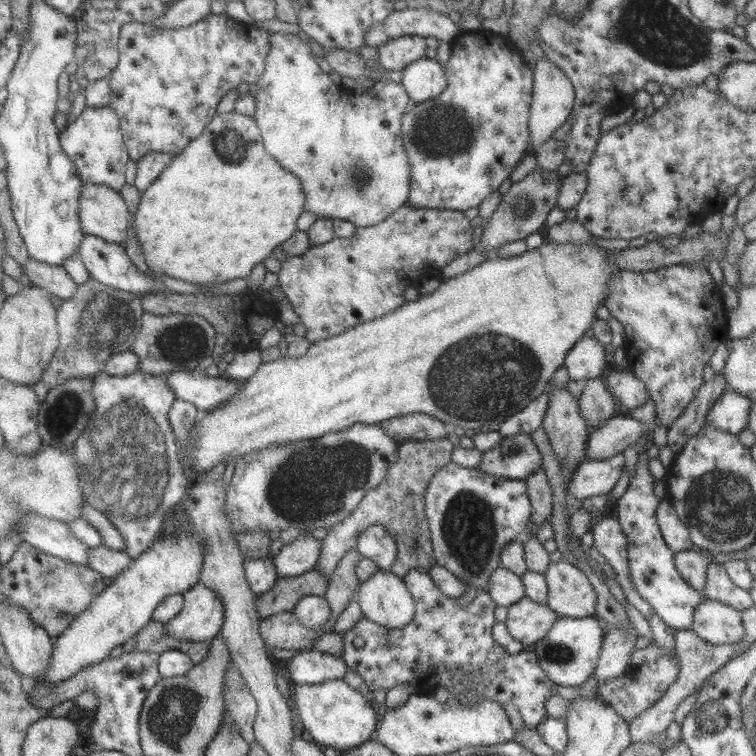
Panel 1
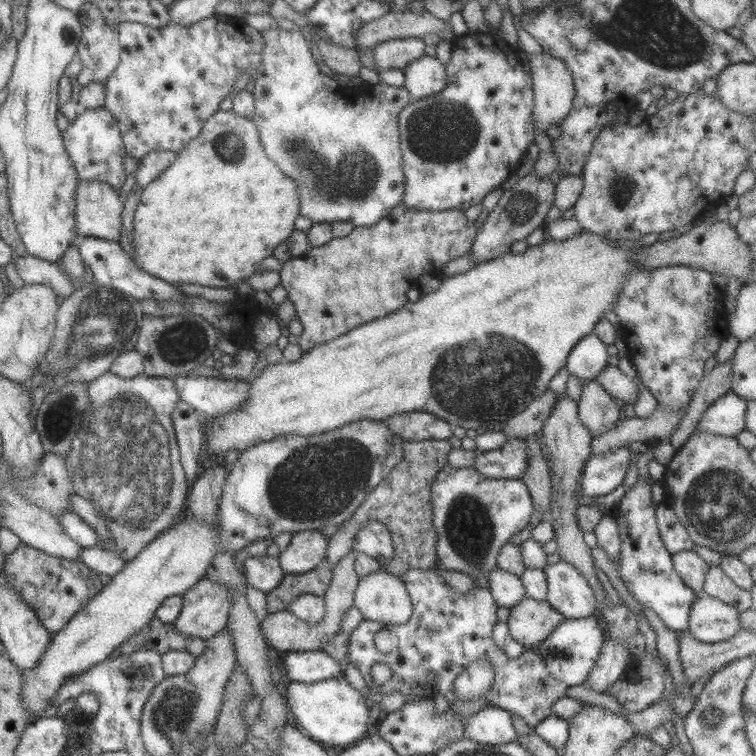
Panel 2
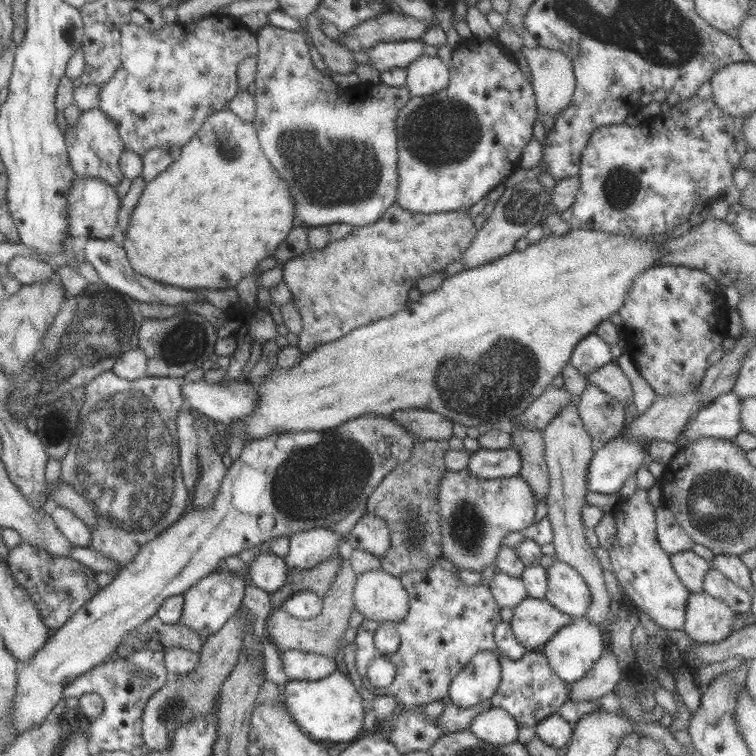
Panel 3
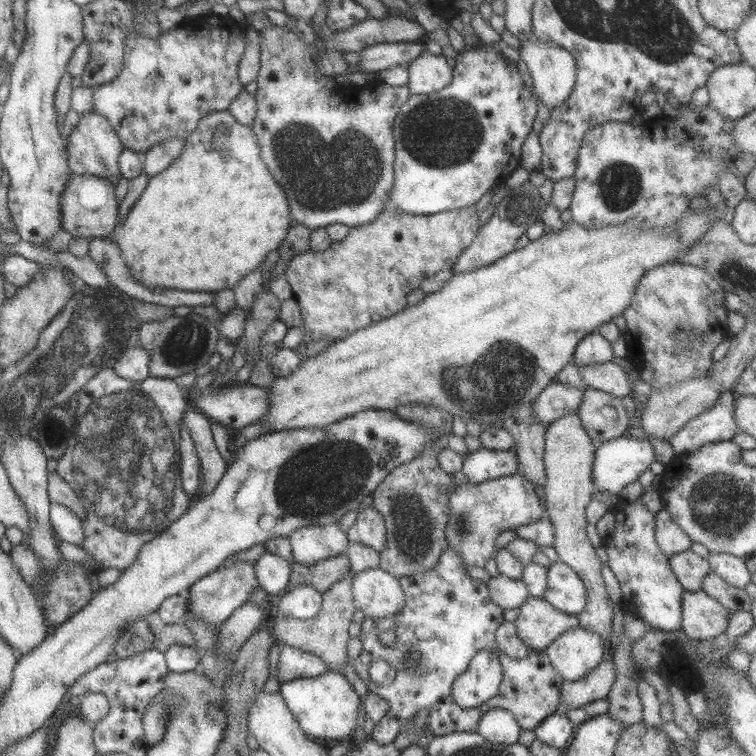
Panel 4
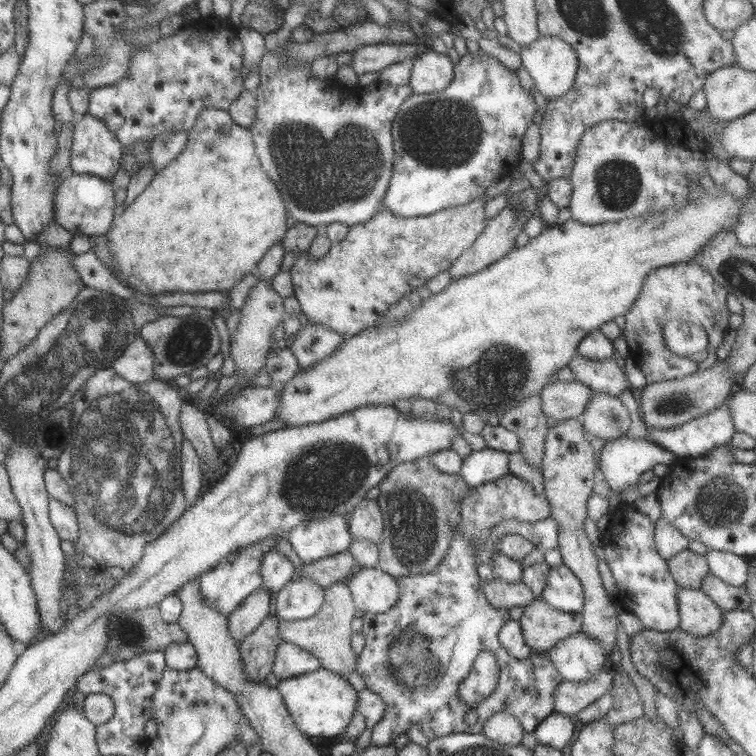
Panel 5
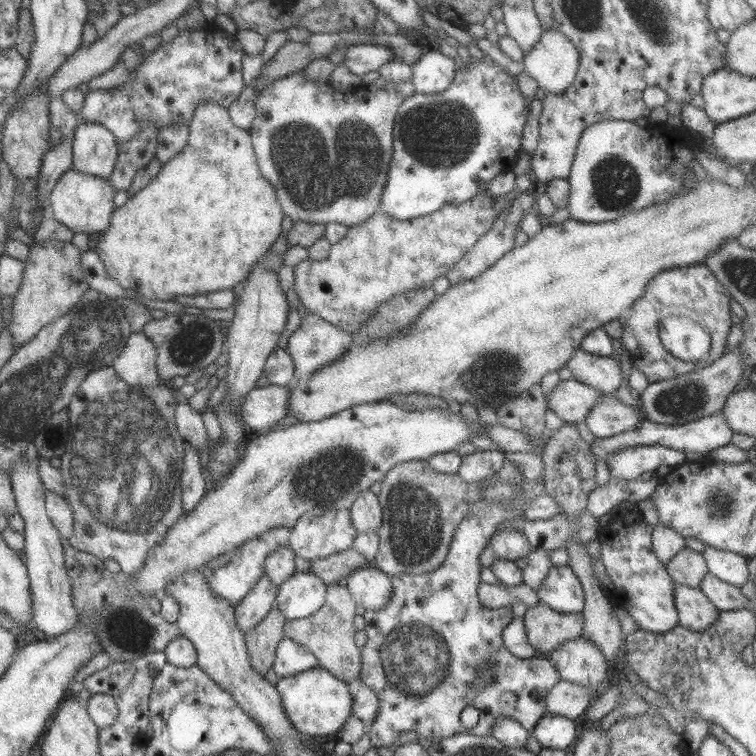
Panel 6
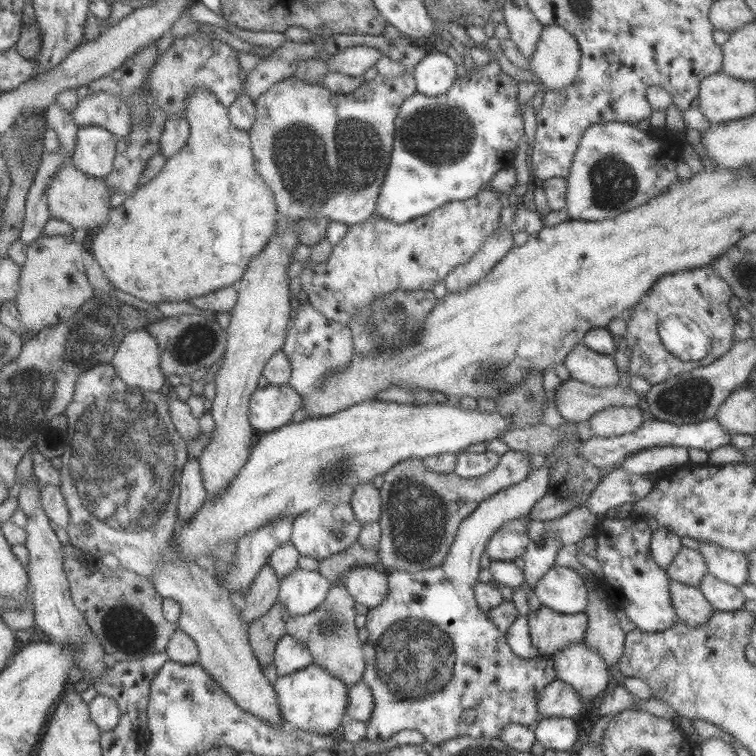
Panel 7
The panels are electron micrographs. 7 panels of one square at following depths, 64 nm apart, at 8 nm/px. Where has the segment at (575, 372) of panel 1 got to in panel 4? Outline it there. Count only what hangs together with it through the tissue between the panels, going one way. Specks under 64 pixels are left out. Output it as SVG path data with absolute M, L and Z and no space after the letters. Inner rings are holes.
M594 331L578 343L573 353L572 363L580 368L585 368L612 361L617 361L612 353L612 343L607 341L598 331Z

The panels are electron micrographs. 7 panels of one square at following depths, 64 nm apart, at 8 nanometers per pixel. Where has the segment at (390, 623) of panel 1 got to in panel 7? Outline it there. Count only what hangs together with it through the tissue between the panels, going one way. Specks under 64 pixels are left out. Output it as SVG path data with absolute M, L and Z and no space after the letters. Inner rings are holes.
M357 566L345 575L352 599L368 609L378 608L388 595L388 576L379 567Z

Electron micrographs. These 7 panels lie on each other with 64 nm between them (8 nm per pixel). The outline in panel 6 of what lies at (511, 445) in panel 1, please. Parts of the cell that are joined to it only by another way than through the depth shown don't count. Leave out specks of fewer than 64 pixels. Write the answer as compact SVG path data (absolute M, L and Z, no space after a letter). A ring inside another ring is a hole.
M477 450L470 455L464 455L457 472L466 482L478 482L492 477L502 469L506 457L502 450Z

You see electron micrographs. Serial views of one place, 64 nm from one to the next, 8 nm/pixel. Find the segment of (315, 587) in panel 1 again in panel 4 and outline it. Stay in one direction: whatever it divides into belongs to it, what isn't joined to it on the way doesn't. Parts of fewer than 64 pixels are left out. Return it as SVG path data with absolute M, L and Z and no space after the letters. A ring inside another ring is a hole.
M343 554L320 560L312 566L299 563L292 563L291 566L290 581L284 592L294 587L314 586L324 595L351 570L349 558Z

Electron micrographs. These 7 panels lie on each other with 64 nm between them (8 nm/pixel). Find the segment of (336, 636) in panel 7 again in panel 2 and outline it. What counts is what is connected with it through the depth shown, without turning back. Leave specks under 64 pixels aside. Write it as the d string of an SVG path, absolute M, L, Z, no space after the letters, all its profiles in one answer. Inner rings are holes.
M350 550L333 568L333 578L325 595L325 616L315 624L300 623L289 610L269 614L261 624L265 642L277 654L288 651L323 651L323 647L338 633L342 632L342 622L348 610L355 604L355 591L359 584L355 572L356 551Z

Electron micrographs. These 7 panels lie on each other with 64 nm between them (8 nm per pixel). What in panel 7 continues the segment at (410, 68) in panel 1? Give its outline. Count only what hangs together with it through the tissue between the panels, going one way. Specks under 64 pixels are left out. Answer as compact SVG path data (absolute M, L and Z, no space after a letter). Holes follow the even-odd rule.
M446 52L427 53L412 71L417 83L417 93L441 96L449 92L458 77L456 65Z

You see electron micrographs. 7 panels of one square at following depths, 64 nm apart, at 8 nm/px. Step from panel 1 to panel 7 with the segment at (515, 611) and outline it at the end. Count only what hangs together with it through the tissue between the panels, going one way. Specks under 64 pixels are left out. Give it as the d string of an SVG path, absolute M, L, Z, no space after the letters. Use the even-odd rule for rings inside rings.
M542 606L528 615L532 645L541 656L553 656L570 644L584 643L588 622L585 612L561 614Z

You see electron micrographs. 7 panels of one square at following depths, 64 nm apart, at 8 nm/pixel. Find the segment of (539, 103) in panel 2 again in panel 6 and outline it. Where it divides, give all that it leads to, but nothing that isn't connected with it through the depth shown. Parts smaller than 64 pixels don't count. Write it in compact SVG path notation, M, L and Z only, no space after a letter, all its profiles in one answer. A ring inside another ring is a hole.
M543 31L531 52L524 53L523 68L546 95L565 93L575 81L580 66L580 51L560 31Z

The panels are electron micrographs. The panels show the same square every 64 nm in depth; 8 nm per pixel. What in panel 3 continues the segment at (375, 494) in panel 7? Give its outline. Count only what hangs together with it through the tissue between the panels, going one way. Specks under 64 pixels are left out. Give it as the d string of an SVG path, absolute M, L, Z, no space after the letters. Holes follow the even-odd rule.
M365 513L347 534L347 542L353 549L362 549L382 560L390 550L390 530L386 521L374 513Z

